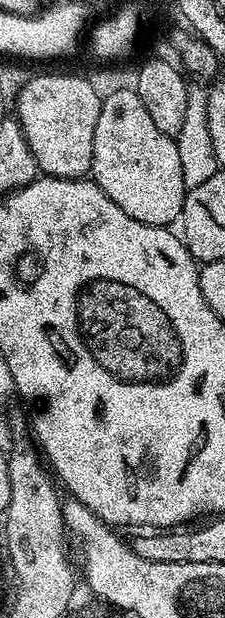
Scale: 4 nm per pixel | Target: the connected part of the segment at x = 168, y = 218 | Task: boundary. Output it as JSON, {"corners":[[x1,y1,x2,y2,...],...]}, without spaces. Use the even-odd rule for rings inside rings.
{"corners":[[133,87,118,88,102,96,94,135,92,179,120,210,124,210,124,214,128,214,128,218,157,228,173,225,173,220,175,223,181,217,188,191,185,173,180,166,180,150,175,137,156,127,152,114,148,114]]}

